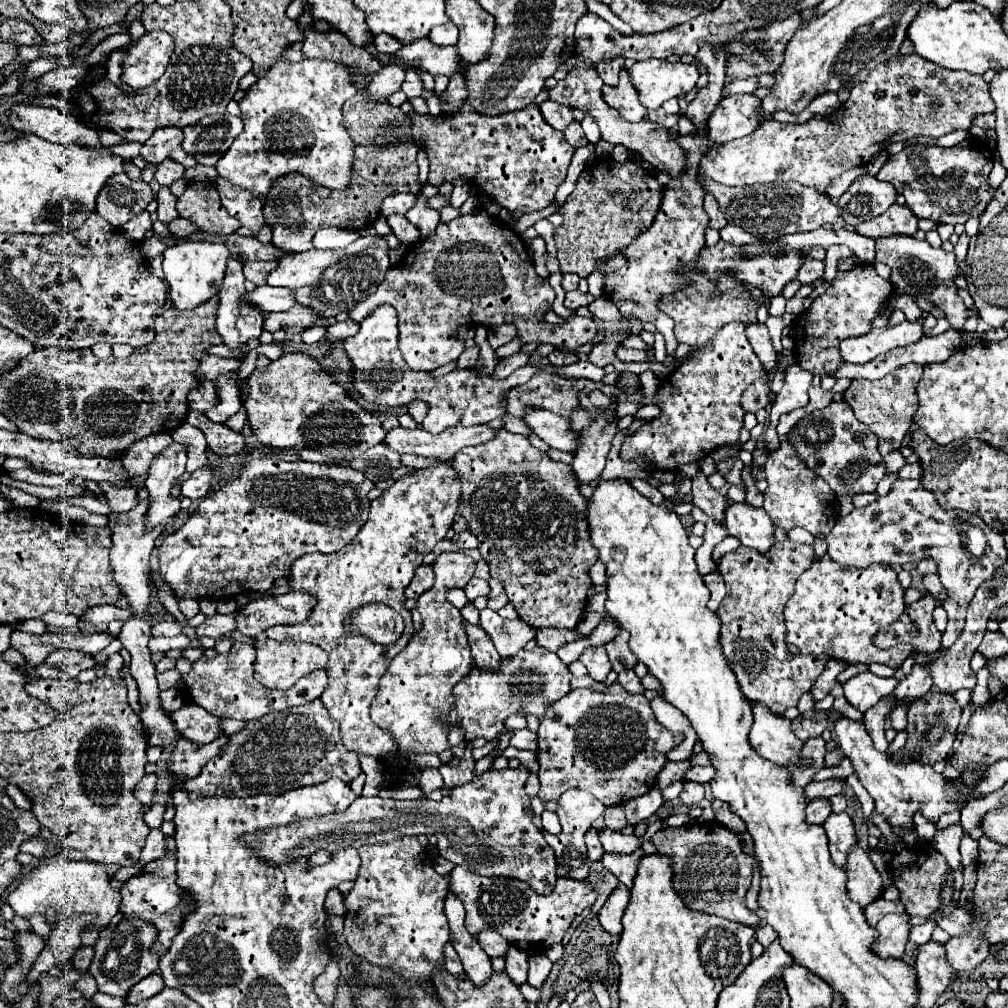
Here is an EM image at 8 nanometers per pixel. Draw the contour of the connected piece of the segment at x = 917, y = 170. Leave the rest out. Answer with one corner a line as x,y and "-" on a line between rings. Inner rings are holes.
968,138
952,148
934,144
910,144
902,152
892,154
876,174
882,182
890,182
904,194
906,204
918,218
928,218
944,224
964,224
968,218
980,218
996,188
990,186
992,150
978,138

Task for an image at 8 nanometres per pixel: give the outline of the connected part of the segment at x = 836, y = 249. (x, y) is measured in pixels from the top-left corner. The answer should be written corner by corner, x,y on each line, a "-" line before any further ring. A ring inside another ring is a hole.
828,246
826,248
826,260
824,260
826,262
826,272
824,272
824,280
830,282
836,276
838,264
844,258
856,258
854,250
850,250
848,246

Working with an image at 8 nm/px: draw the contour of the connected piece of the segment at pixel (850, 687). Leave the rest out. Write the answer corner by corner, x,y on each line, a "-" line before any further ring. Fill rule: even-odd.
870,670
856,674
844,684
844,696
846,700
858,708
860,712
866,712
872,708
882,696
892,694
892,690
898,686
898,680
894,676
882,678
872,674

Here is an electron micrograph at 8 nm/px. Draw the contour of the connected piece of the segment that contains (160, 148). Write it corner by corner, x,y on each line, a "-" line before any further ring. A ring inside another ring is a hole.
174,126
160,128
156,130
156,134
152,134
152,138
148,138
148,142
144,142
142,158
150,164
160,164
170,156
174,148
180,148
182,138
184,138
184,132
176,130

